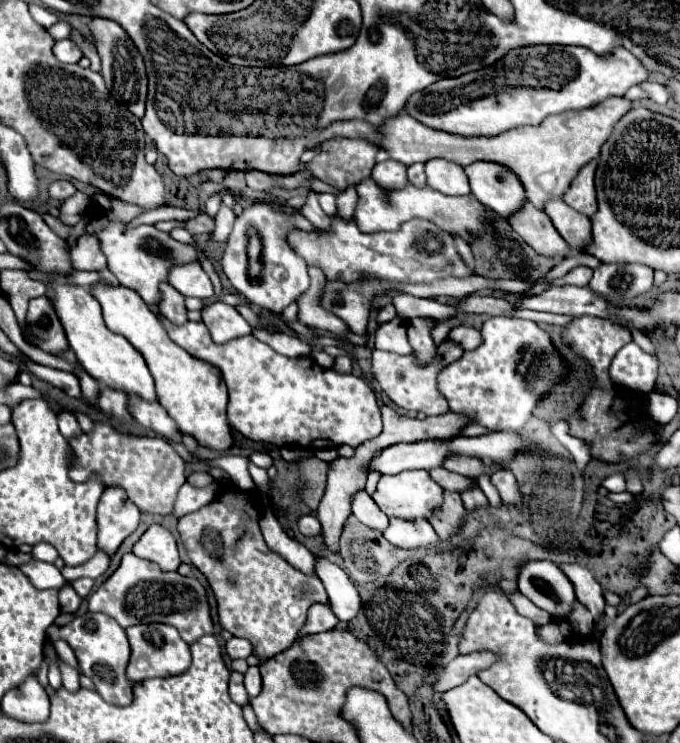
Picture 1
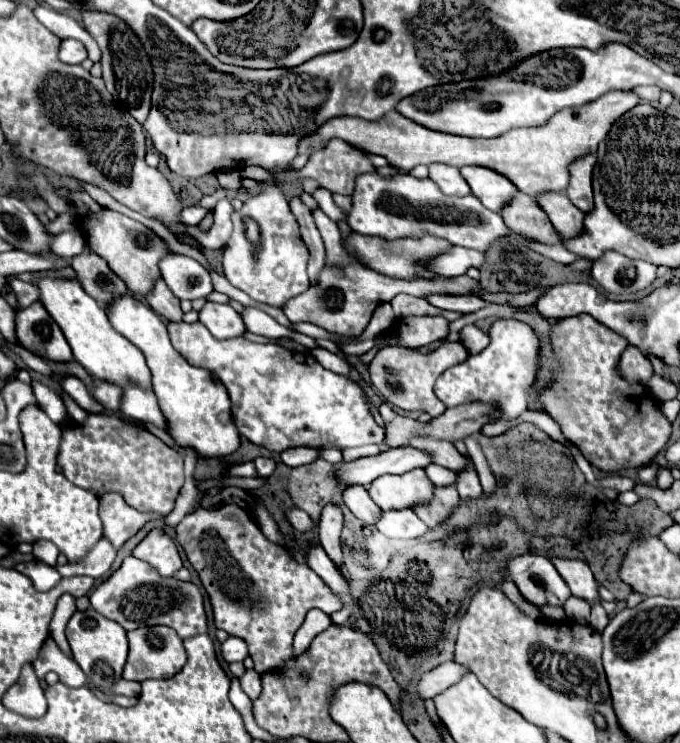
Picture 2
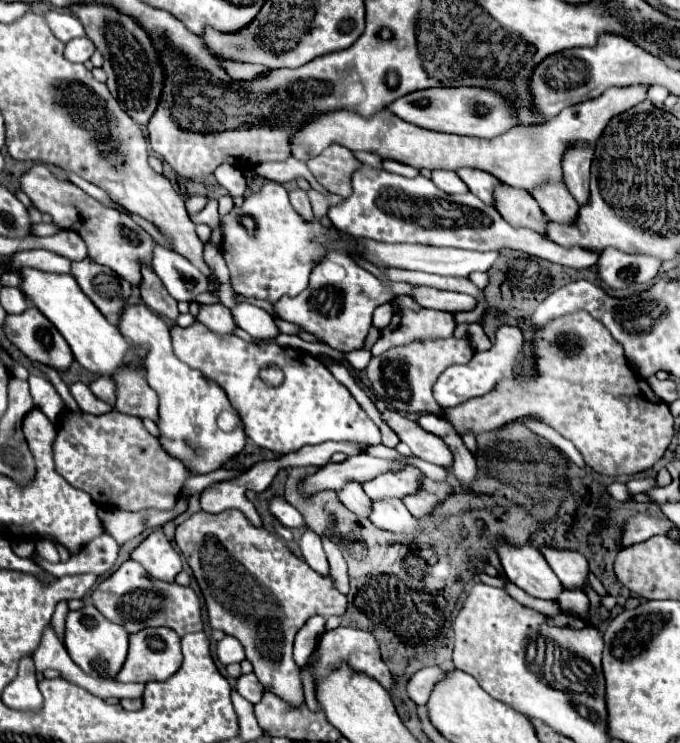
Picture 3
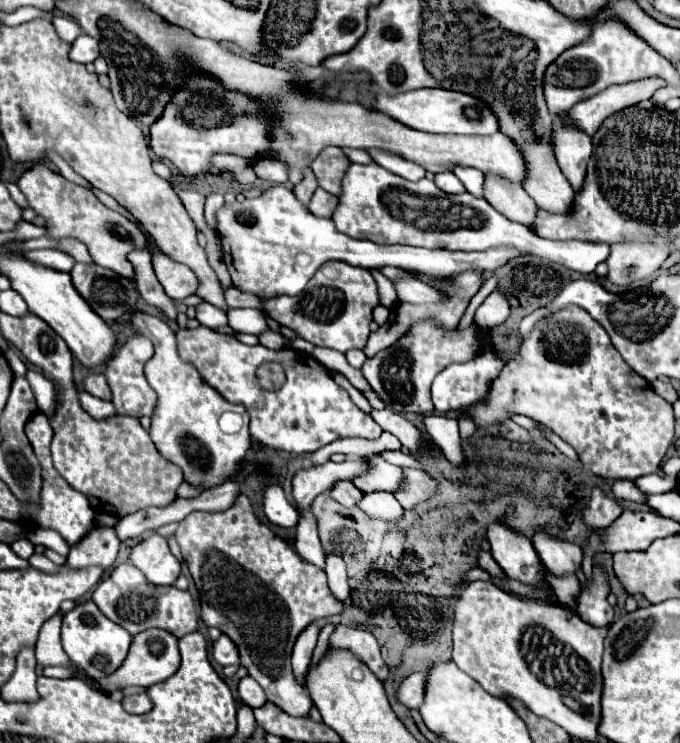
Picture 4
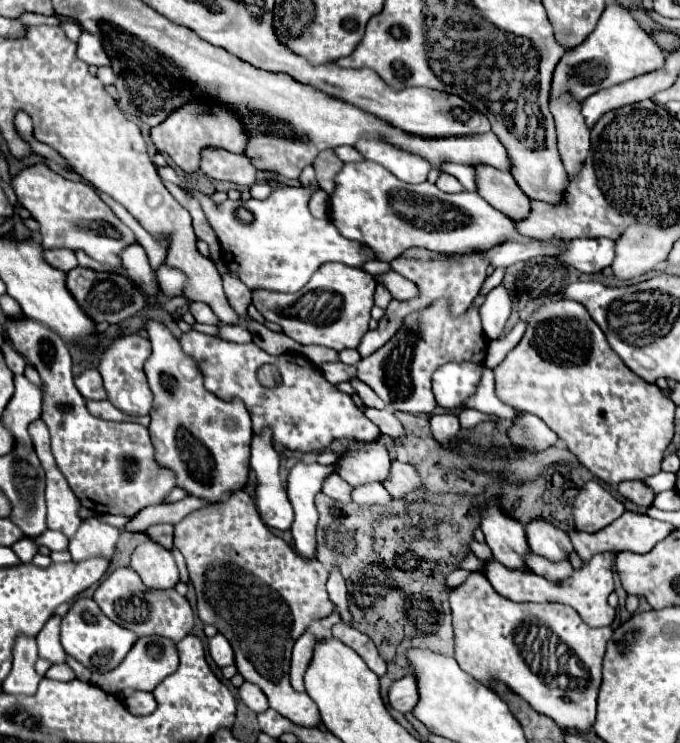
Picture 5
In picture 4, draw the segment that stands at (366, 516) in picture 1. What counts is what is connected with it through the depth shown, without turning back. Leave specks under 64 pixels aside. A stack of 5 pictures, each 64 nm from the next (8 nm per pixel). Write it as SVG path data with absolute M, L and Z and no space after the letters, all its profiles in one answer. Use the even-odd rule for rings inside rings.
M338 480L338 482L332 486L330 496L332 496L336 502L340 502L342 506L352 508L352 506L356 506L356 500L360 500L362 492L360 492L354 484L350 484L348 480Z

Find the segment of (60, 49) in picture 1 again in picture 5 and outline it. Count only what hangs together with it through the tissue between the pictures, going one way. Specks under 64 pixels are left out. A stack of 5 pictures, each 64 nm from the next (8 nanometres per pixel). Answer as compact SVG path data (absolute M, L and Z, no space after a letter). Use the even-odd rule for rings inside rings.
M82 32L80 40L78 40L78 56L80 60L84 60L86 64L92 66L110 66L110 58L100 42L98 36Z

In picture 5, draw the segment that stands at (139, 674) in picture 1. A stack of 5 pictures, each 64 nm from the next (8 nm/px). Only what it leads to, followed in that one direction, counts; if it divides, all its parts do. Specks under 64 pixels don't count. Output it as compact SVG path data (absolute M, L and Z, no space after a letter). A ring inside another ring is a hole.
M144 636L138 640L136 646L128 652L128 656L120 662L118 668L110 672L96 672L92 676L92 684L104 688L104 692L122 692L122 690L144 690L152 692L166 676L170 676L178 668L178 652L176 644L162 636Z

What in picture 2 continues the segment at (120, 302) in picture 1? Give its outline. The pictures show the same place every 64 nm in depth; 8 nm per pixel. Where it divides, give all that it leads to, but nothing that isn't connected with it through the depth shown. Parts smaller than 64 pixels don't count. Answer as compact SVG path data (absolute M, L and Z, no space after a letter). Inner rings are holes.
M130 294L110 304L108 318L114 330L138 346L146 358L152 372L152 390L158 396L160 410L166 418L166 430L174 444L182 450L192 448L202 458L222 458L238 450L240 432L230 419L231 401L220 380L216 380L208 370L190 366L170 344L170 336L164 320L152 312L146 304L134 300Z

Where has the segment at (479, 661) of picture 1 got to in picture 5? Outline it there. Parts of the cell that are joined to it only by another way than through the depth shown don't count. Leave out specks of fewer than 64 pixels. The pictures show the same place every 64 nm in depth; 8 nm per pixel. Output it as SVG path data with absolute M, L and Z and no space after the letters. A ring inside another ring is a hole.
M404 676L402 680L392 682L392 686L388 688L388 704L406 714L416 706L418 700L418 692L416 692L416 680L412 680L412 676Z

